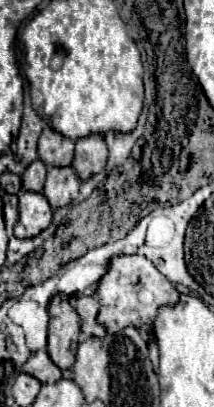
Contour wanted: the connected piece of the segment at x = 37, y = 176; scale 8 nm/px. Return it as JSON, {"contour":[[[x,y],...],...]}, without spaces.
{"contour":[[[36,160],[22,174],[22,188],[30,192],[40,192],[44,186],[44,180],[46,180],[46,166],[42,160]]]}

